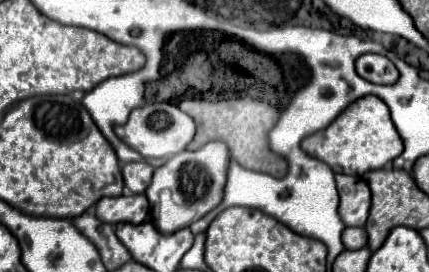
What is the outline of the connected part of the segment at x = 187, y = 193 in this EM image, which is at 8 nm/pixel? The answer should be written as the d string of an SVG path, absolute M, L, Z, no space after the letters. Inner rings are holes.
M211 141L197 151L181 151L177 155L173 155L165 165L155 169L153 181L145 191L149 205L153 209L153 217L155 217L155 205L159 203L159 193L163 189L169 189L173 195L173 201L177 205L191 207L195 211L195 219L201 219L205 213L209 213L221 201L223 185L225 185L225 177L227 177L227 165L229 165L229 149L221 141Z

